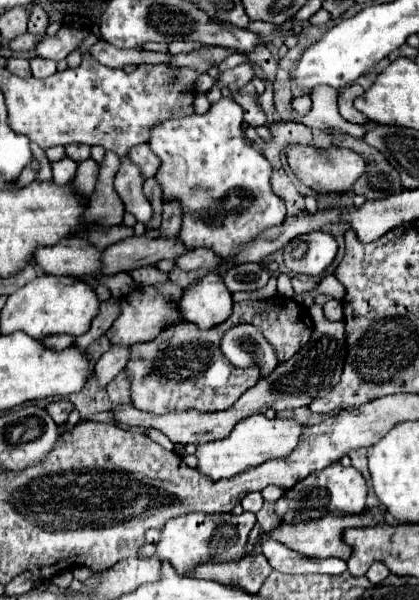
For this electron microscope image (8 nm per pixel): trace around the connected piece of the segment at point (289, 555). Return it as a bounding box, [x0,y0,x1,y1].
[259,530,347,576]

